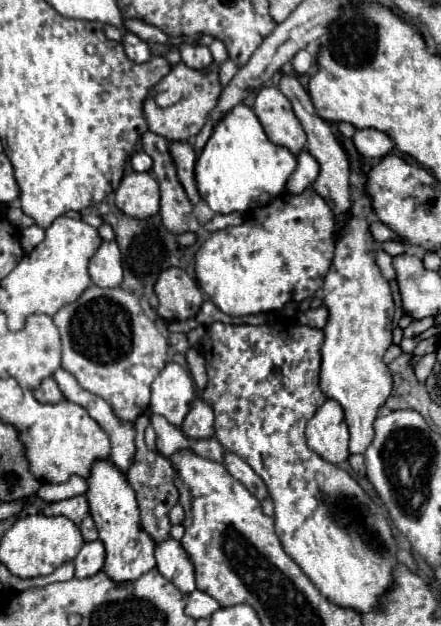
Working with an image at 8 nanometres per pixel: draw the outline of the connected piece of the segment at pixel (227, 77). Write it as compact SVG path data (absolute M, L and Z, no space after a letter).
M227 59L224 63L222 63L219 67L219 77L220 82L224 86L226 86L229 81L234 77L238 70L237 65L231 61L231 59Z

